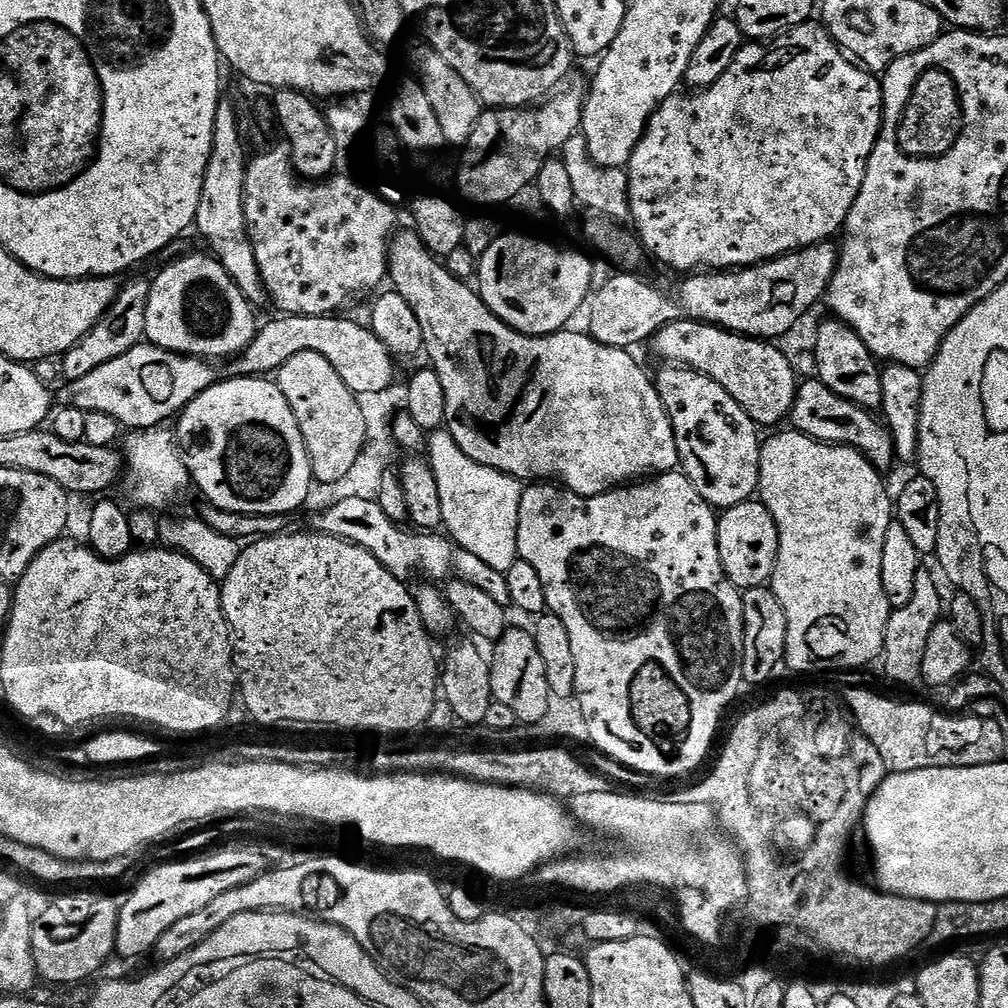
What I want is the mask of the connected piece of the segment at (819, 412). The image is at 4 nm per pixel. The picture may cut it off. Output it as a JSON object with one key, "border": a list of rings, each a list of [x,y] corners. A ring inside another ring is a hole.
{"border":[[[811,378],[799,385],[796,390],[796,398],[792,407],[790,424],[795,431],[815,440],[821,440],[823,444],[843,444],[849,448],[855,448],[861,452],[870,463],[878,470],[885,470],[891,464],[897,463],[892,434],[888,431],[888,425],[883,419],[875,420],[873,413],[867,408],[860,408],[857,404],[851,404],[846,398],[834,394],[830,386],[826,386],[818,378]]]}

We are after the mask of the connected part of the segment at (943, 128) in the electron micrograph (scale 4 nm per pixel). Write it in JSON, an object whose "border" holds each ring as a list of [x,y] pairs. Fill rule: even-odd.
{"border":[[[932,69],[916,83],[916,88],[904,107],[904,117],[896,131],[898,146],[907,156],[917,159],[936,159],[953,148],[963,128],[960,93],[952,76]]]}

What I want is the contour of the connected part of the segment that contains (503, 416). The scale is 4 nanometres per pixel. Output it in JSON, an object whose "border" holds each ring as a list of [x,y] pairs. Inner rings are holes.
{"border":[[[415,234],[397,235],[388,245],[387,279],[390,284],[392,280],[391,287],[398,294],[402,294],[402,298],[406,298],[410,305],[410,310],[414,310],[414,315],[422,326],[424,352],[432,359],[429,360],[430,367],[438,374],[438,378],[442,378],[442,390],[446,390],[446,431],[454,438],[454,442],[458,442],[465,454],[474,458],[474,462],[490,466],[521,482],[555,482],[580,496],[597,496],[641,478],[652,478],[661,472],[677,471],[680,455],[674,438],[672,419],[662,406],[662,398],[658,394],[653,377],[644,373],[643,366],[632,357],[631,351],[602,346],[591,334],[584,333],[583,336],[580,332],[572,332],[573,330],[551,332],[549,336],[525,336],[523,332],[516,332],[489,310],[473,285],[471,288],[470,285],[456,280],[455,274],[447,272],[440,264],[443,263],[424,247],[424,243]]]}

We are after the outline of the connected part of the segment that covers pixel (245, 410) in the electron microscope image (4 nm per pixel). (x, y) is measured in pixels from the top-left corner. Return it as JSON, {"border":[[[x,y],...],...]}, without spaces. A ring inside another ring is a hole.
{"border":[[[232,376],[228,380],[221,379],[214,386],[202,390],[194,402],[190,402],[184,407],[183,412],[178,417],[180,425],[174,428],[176,444],[180,447],[180,457],[186,466],[191,483],[200,487],[200,492],[205,496],[207,503],[214,508],[230,510],[240,516],[282,516],[300,512],[306,502],[306,494],[309,493],[310,486],[313,482],[312,467],[310,458],[306,450],[306,442],[302,438],[302,430],[298,430],[298,422],[294,418],[294,410],[290,410],[290,402],[286,402],[286,394],[276,385],[275,379],[261,378],[259,376]]]}

